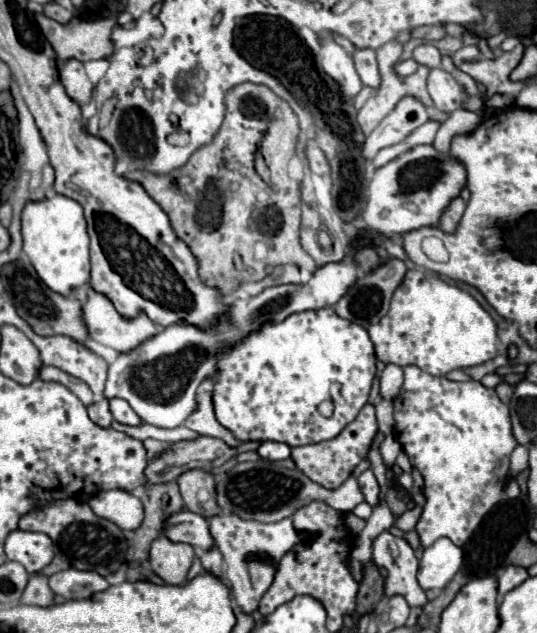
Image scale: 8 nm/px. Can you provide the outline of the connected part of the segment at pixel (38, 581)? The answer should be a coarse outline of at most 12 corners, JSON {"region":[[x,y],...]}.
{"region":[[30,576],[28,588],[20,598],[22,604],[48,608],[54,594],[48,578]]}

